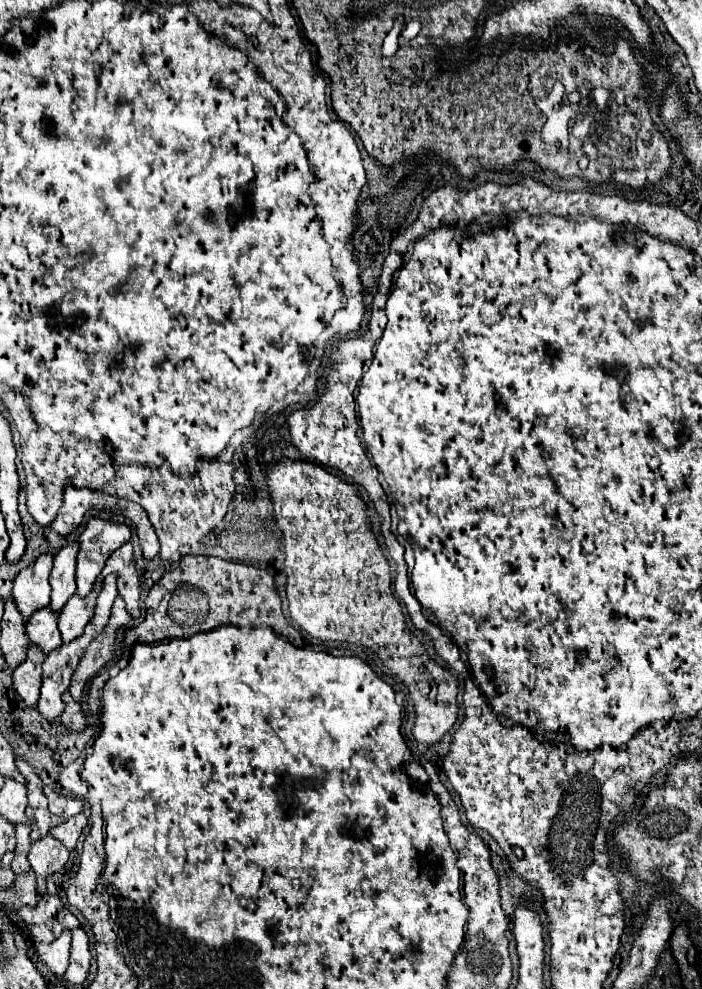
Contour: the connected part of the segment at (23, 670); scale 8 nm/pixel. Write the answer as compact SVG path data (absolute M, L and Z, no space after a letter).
M28 648L28 656L20 668L14 672L14 690L18 696L24 700L26 706L34 708L40 696L40 686L42 686L42 662L44 654L40 654L40 648Z

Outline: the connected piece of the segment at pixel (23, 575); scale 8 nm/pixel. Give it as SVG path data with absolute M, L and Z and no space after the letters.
M44 554L16 576L12 588L12 600L18 612L22 614L24 622L28 622L28 618L36 610L48 604L48 596L52 590L48 584L50 570L52 570L52 554Z

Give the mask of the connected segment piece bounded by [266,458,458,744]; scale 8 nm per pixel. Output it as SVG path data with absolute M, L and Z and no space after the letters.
M282 458L274 464L272 470L266 472L268 488L274 502L274 514L278 528L284 534L284 548L286 548L286 596L290 606L292 620L306 630L310 636L320 640L334 640L334 642L348 642L372 648L382 664L392 670L410 692L410 698L416 706L416 722L412 734L418 742L436 744L444 732L452 730L458 718L458 684L456 678L442 666L438 666L424 650L422 642L406 628L402 604L392 594L390 582L390 566L386 556L382 554L372 530L366 512L366 504L358 496L352 484L342 482L340 478L326 472L322 466L312 462L288 460Z

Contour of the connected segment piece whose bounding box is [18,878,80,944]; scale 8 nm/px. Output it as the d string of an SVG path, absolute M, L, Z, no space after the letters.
M48 878L46 890L48 894L40 896L34 908L20 908L18 916L36 942L50 944L62 934L62 930L74 930L80 922L68 908L62 906L52 878Z

